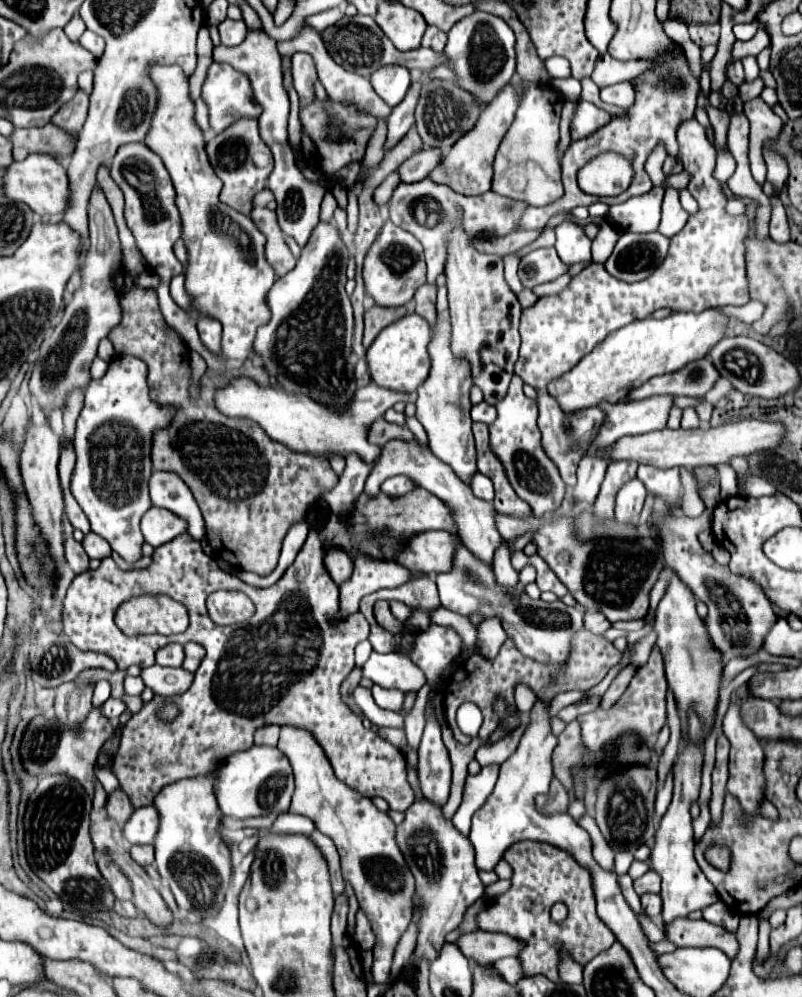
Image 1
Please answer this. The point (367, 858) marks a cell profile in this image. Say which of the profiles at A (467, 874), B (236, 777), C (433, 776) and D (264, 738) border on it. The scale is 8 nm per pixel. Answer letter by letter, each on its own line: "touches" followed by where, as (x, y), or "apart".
A: touches (406, 863)
B: touches (292, 774)
C: apart
D: touches (278, 737)

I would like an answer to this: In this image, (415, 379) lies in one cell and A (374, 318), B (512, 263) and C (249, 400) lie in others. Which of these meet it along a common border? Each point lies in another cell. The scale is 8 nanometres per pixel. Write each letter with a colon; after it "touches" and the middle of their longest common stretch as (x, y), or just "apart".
A: touches (384, 328)
B: apart
C: touches (390, 388)

